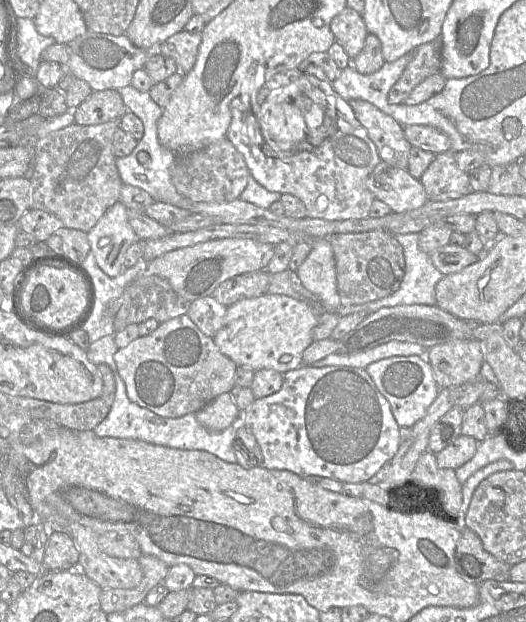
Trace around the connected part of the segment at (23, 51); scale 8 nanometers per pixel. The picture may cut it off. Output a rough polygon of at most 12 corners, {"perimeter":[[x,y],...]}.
{"perimeter":[[17,18],[17,54],[36,78],[41,53],[56,43]]}

